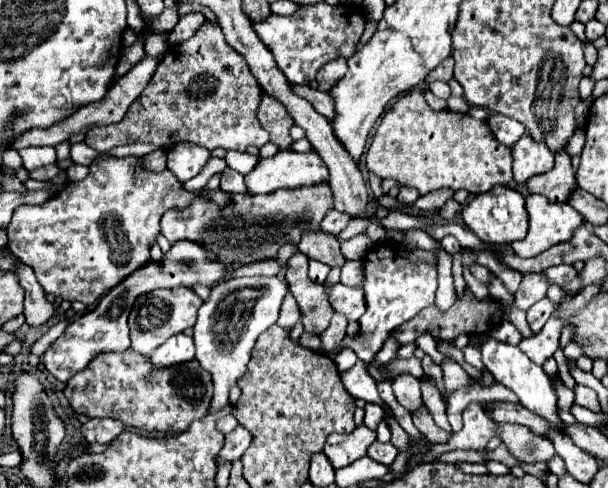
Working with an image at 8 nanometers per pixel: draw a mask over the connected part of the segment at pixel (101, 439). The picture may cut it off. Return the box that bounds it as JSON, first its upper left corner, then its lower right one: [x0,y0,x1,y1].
[83,418,125,444]

